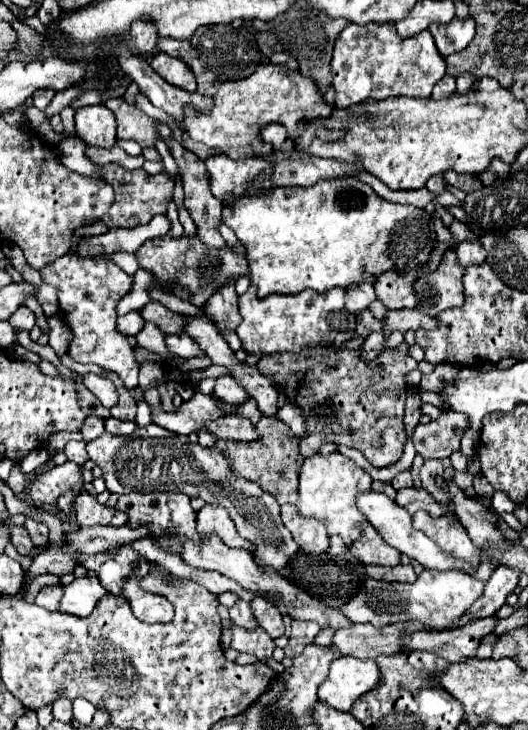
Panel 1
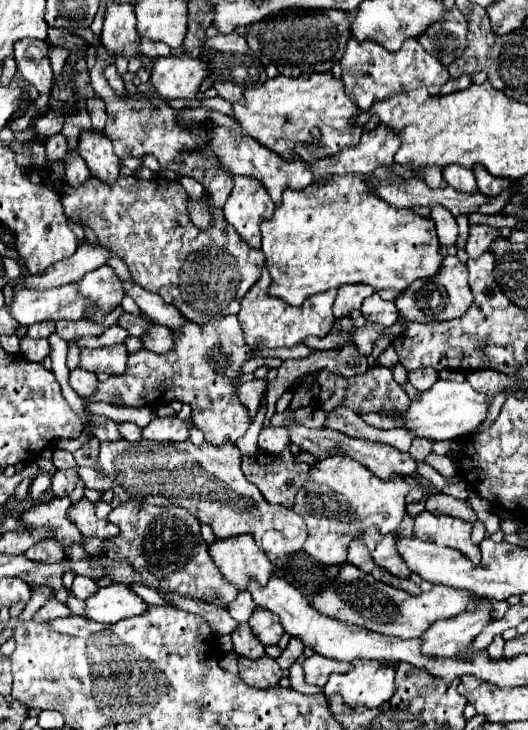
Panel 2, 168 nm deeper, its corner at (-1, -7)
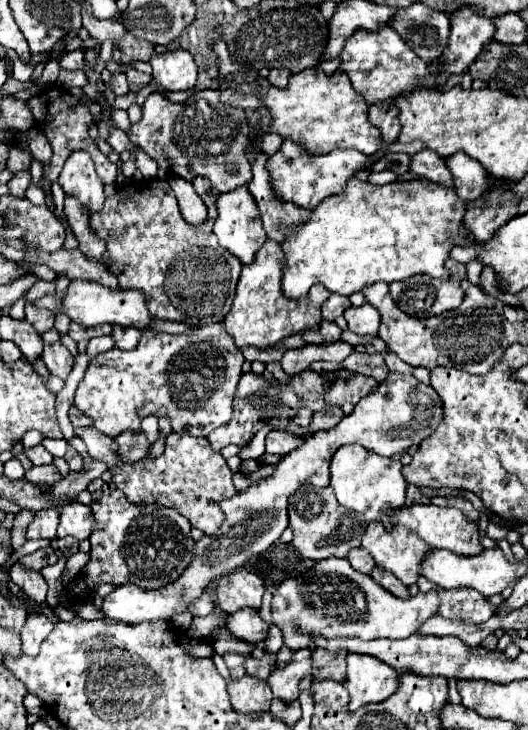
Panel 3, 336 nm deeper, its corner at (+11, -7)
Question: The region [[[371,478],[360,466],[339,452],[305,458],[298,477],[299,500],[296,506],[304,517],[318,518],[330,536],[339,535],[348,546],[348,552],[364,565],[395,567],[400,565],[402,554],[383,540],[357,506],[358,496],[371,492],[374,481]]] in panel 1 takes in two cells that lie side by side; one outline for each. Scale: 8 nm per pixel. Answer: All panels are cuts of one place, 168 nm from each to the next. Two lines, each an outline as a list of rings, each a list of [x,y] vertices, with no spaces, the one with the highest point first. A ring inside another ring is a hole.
[[[339,452],[305,458],[298,477],[299,500],[296,506],[304,517],[318,518],[330,536],[339,535],[346,546],[351,546],[362,535],[360,524],[367,522],[356,500],[359,495],[371,492],[371,483],[374,481],[371,478],[360,466]]]
[[[360,524],[362,535],[348,546],[348,552],[364,565],[380,565],[395,567],[400,565],[401,553],[391,547],[383,537],[369,524]]]

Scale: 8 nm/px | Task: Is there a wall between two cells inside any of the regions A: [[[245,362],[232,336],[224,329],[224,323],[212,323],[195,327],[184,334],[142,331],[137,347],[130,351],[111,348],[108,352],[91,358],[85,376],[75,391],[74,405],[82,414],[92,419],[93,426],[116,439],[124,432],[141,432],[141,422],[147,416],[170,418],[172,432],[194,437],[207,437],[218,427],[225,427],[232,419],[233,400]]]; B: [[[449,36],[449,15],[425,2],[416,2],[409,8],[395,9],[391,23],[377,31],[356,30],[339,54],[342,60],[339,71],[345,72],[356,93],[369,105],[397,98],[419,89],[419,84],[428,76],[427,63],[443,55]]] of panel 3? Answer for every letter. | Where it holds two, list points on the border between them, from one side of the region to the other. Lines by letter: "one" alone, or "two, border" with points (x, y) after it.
A: one
B: two, border (388, 25), (406, 44), (426, 63)

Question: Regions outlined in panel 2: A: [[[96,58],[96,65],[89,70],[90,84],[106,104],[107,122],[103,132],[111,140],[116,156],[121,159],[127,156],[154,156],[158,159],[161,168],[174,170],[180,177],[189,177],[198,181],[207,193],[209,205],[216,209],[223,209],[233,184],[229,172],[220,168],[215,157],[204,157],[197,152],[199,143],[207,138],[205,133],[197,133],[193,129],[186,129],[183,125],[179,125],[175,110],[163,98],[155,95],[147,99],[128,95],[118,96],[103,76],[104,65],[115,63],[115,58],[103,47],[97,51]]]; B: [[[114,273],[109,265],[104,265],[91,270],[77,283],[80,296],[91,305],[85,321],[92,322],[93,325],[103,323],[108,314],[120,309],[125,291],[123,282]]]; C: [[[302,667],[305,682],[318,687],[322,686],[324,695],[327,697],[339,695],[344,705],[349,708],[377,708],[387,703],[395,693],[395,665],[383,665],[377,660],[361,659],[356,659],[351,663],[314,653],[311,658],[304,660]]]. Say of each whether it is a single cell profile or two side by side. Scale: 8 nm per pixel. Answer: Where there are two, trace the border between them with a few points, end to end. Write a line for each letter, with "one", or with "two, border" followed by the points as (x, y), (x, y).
A: one
B: one
C: two, border (351, 663), (349, 670), (343, 673), (333, 673), (322, 686)

